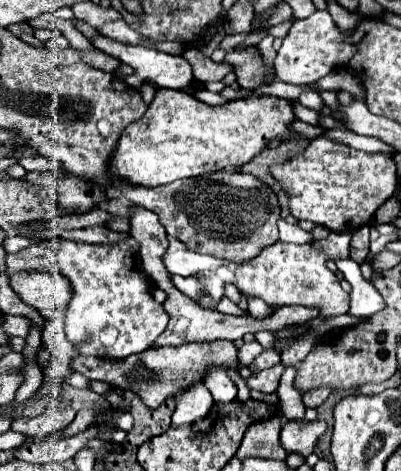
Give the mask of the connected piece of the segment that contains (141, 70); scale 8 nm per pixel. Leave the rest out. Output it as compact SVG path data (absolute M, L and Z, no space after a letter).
M95 37L95 39L89 39L93 47L97 47L99 51L119 59L121 63L133 67L133 75L129 79L125 79L129 85L133 87L139 87L145 79L151 79L157 83L157 87L167 87L167 89L189 89L191 83L193 83L193 73L191 73L191 65L183 59L183 57L175 57L175 55L169 55L169 53L163 53L163 51L157 51L157 49L149 49L149 47L143 47L143 45L131 45L131 43L121 43L121 41L115 41L115 39L107 39L107 37Z

